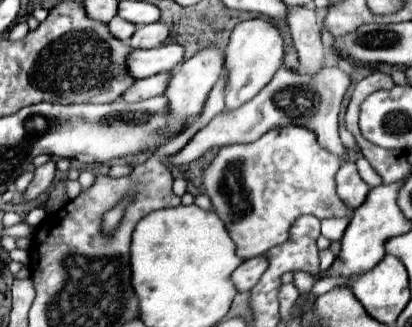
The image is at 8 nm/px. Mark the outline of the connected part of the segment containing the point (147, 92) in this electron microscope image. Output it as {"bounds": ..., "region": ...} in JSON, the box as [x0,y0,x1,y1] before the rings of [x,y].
{"bounds":[122,72,170,102],"region":[[[162,72],[162,74],[150,76],[150,78],[136,80],[136,86],[132,86],[132,90],[128,90],[128,94],[122,96],[122,100],[140,102],[140,100],[148,100],[148,98],[160,96],[160,94],[164,94],[164,90],[168,86],[168,80],[170,80],[170,74],[168,72]]]}

